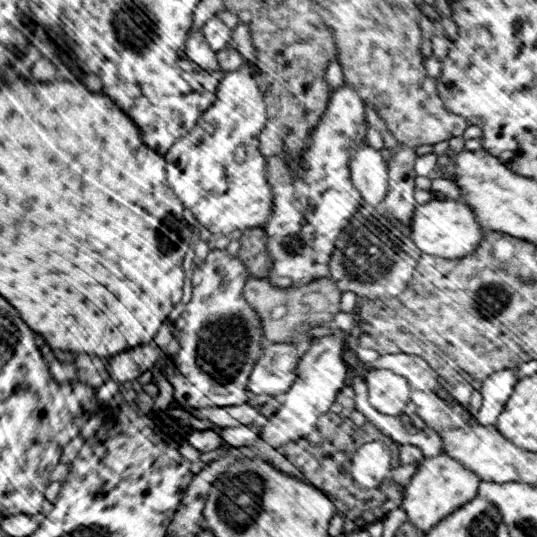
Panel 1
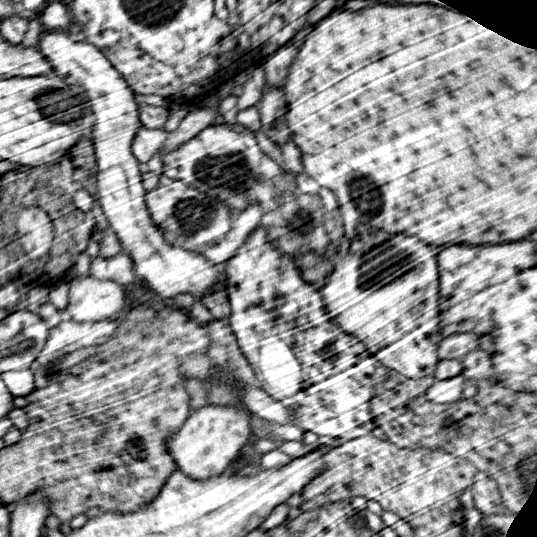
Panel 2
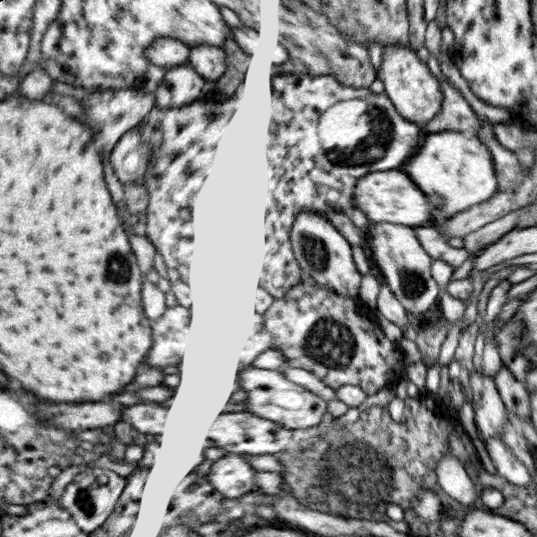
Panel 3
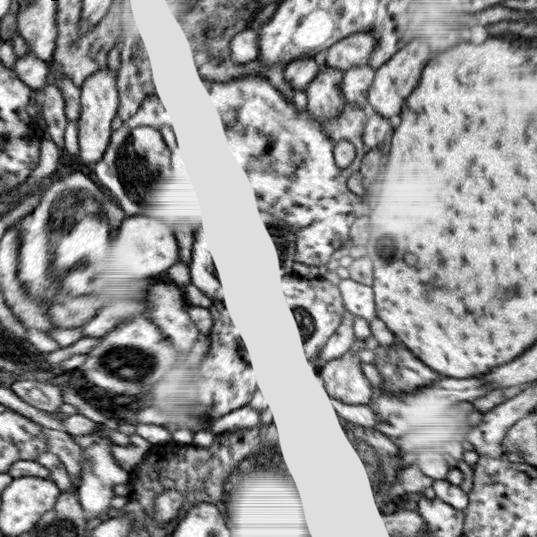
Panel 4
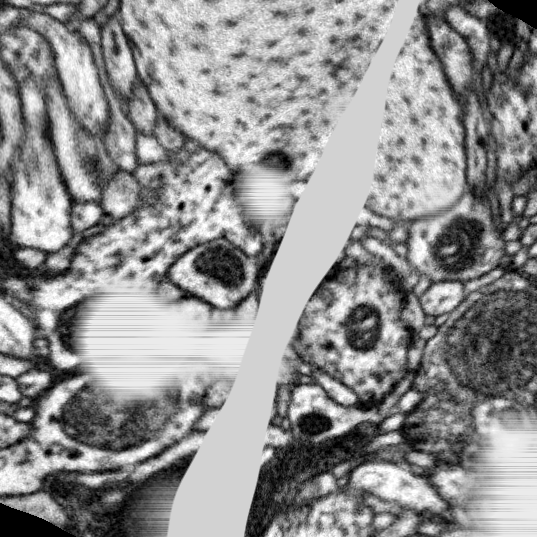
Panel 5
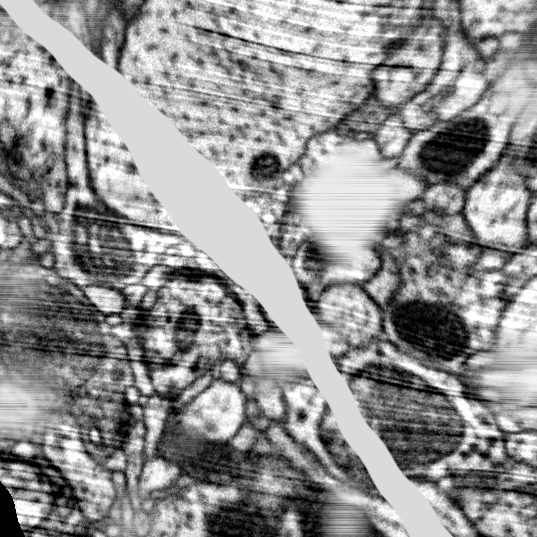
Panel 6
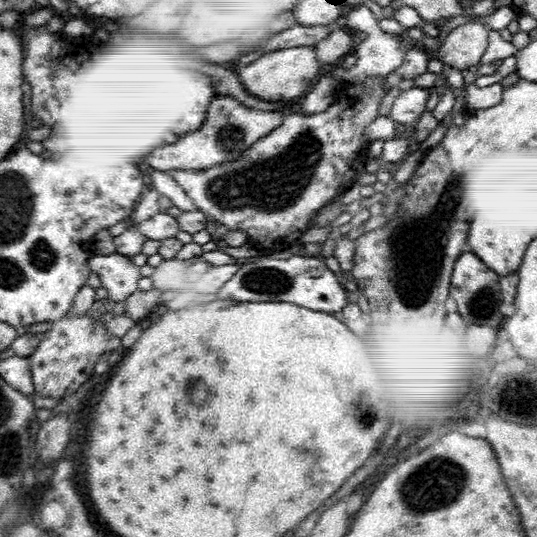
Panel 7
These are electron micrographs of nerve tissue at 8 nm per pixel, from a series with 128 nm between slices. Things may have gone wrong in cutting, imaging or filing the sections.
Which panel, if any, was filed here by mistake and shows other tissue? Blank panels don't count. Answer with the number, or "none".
7

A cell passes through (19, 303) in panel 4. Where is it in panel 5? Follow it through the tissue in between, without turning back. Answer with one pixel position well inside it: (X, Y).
(273, 436)

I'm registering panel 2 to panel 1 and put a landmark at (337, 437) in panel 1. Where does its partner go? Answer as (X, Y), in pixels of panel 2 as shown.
(80, 215)

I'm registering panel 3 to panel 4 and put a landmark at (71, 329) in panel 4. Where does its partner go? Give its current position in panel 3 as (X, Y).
(438, 251)

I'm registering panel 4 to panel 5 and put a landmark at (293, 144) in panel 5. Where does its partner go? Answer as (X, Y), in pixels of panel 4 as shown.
(405, 264)

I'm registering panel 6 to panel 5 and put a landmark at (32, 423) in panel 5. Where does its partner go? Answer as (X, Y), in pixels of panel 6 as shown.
(490, 435)

